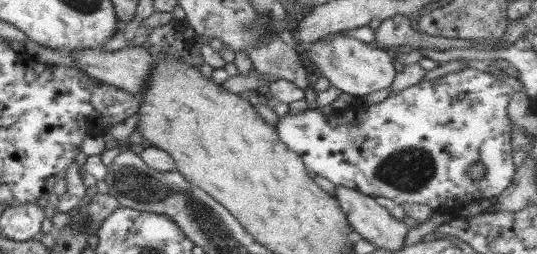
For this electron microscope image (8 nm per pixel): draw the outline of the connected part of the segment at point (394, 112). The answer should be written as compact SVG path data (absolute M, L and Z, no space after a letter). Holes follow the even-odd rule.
M468 67L439 77L438 79L433 79L433 81L425 81L422 79L417 85L406 87L399 91L399 93L389 95L388 98L385 98L377 104L355 109L355 113L351 108L343 111L335 111L330 116L323 116L319 109L306 110L298 115L288 113L278 117L277 125L273 127L276 129L277 137L281 139L281 143L289 150L292 150L297 156L301 157L309 173L325 177L325 179L328 179L336 187L343 186L343 188L351 188L373 198L381 196L393 200L400 205L415 203L428 206L434 211L435 209L455 209L457 211L457 209L461 209L467 203L477 201L477 199L496 199L513 181L517 167L514 165L512 157L513 148L510 137L512 133L512 122L508 116L508 105L515 92L509 84L498 80L493 74ZM472 163L484 164L485 177L483 179L474 181L467 175L467 170L469 170L471 167L470 164Z

